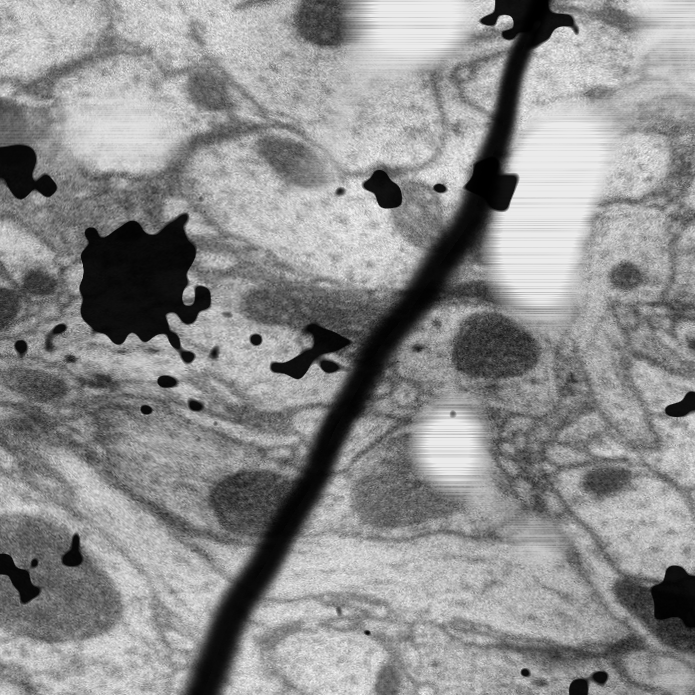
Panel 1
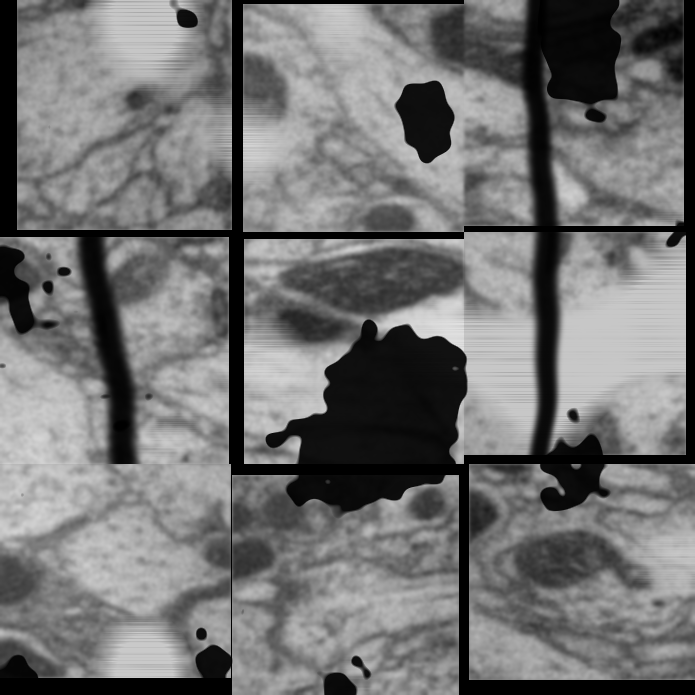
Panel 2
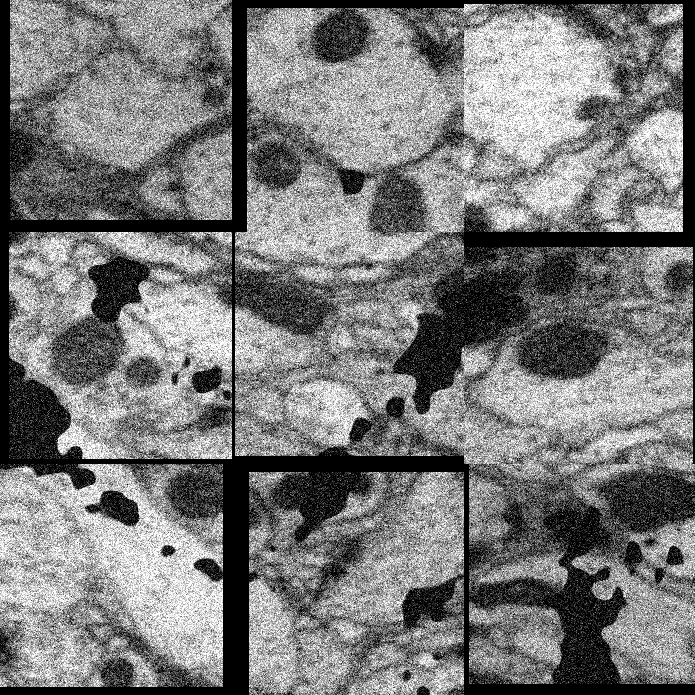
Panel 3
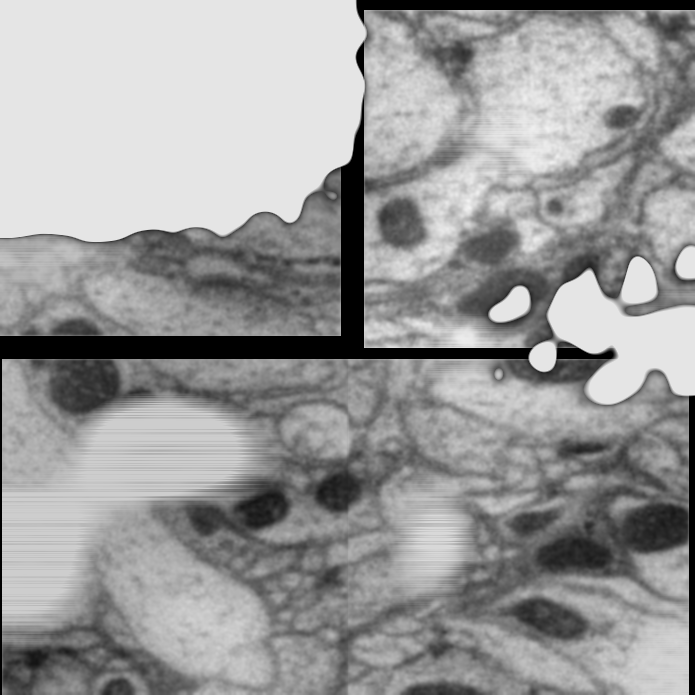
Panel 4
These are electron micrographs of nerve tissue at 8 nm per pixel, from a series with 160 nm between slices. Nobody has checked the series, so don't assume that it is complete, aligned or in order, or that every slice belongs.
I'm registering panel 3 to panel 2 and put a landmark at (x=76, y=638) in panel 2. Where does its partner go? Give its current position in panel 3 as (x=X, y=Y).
(x=72, y=199)

